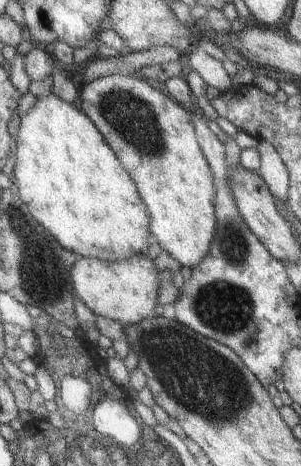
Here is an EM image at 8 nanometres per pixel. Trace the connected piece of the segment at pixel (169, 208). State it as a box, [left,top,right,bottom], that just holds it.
[76,74,217,267]

